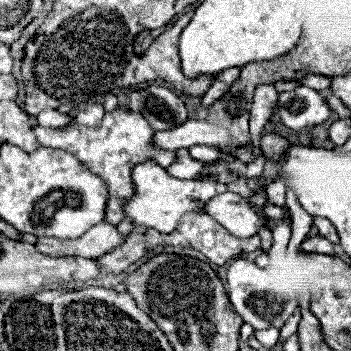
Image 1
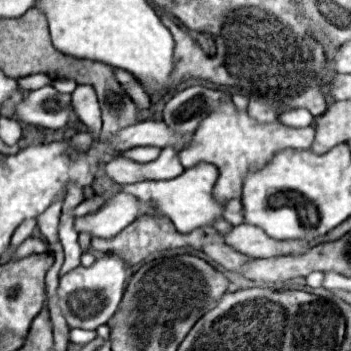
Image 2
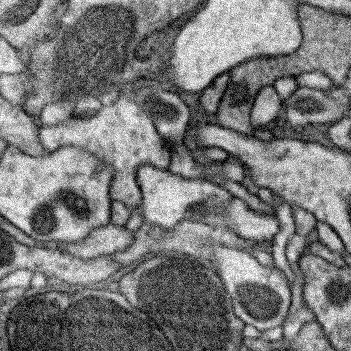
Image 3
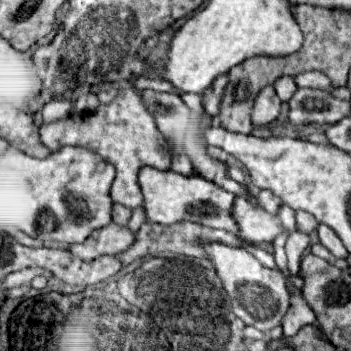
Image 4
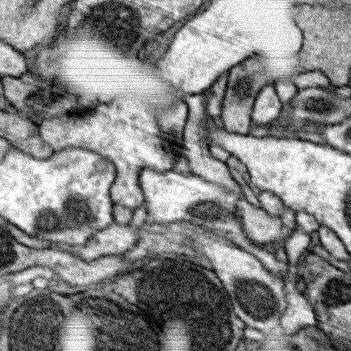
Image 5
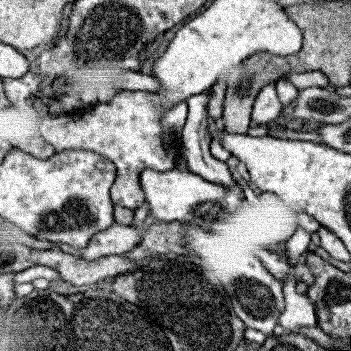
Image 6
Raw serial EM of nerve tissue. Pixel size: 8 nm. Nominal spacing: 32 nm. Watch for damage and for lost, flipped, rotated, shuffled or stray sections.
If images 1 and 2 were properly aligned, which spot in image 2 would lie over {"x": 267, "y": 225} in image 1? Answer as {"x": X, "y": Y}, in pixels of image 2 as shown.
{"x": 83, "y": 225}

